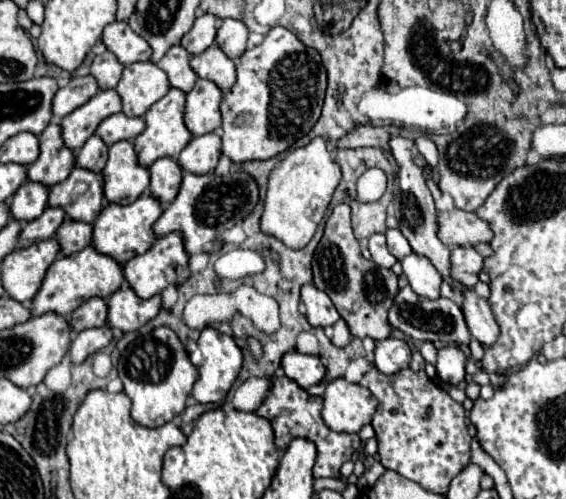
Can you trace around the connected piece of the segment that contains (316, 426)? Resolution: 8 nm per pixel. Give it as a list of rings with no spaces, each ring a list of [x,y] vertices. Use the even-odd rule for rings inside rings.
[[[273,376],[269,382],[269,394],[267,400],[263,400],[263,404],[255,410],[255,414],[267,418],[273,426],[275,432],[275,446],[283,452],[287,448],[287,444],[291,444],[291,440],[295,438],[307,438],[315,444],[317,448],[317,462],[313,466],[313,476],[315,478],[337,478],[339,476],[339,468],[343,462],[351,460],[353,456],[353,442],[357,446],[357,434],[339,434],[333,432],[321,418],[321,408],[323,408],[323,398],[319,396],[311,396],[307,394],[299,384],[295,384],[289,378],[277,378]]]

